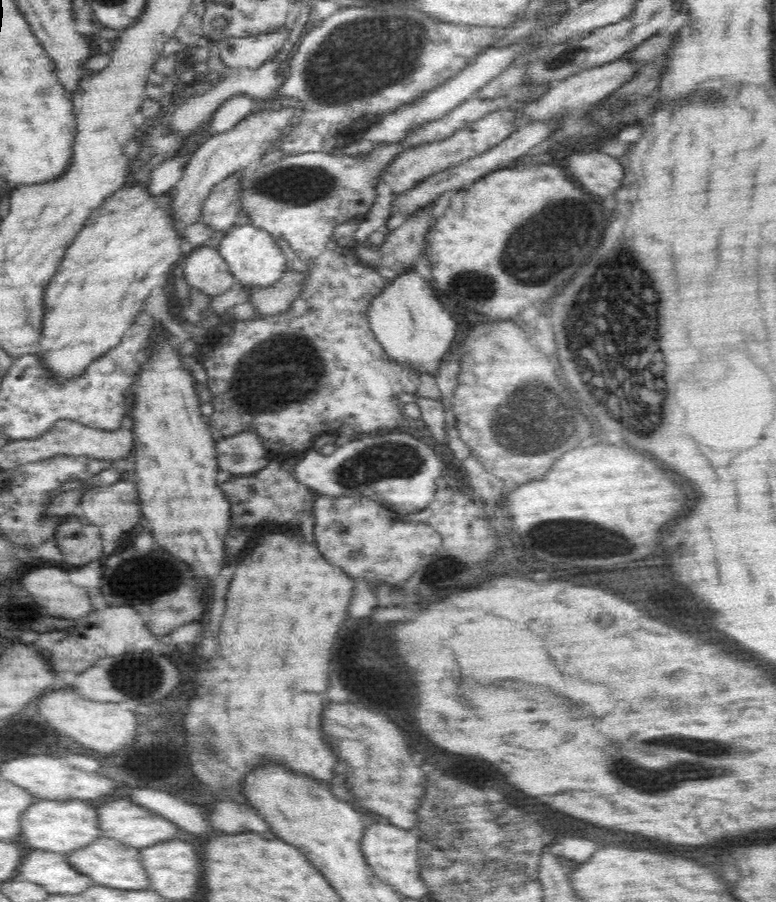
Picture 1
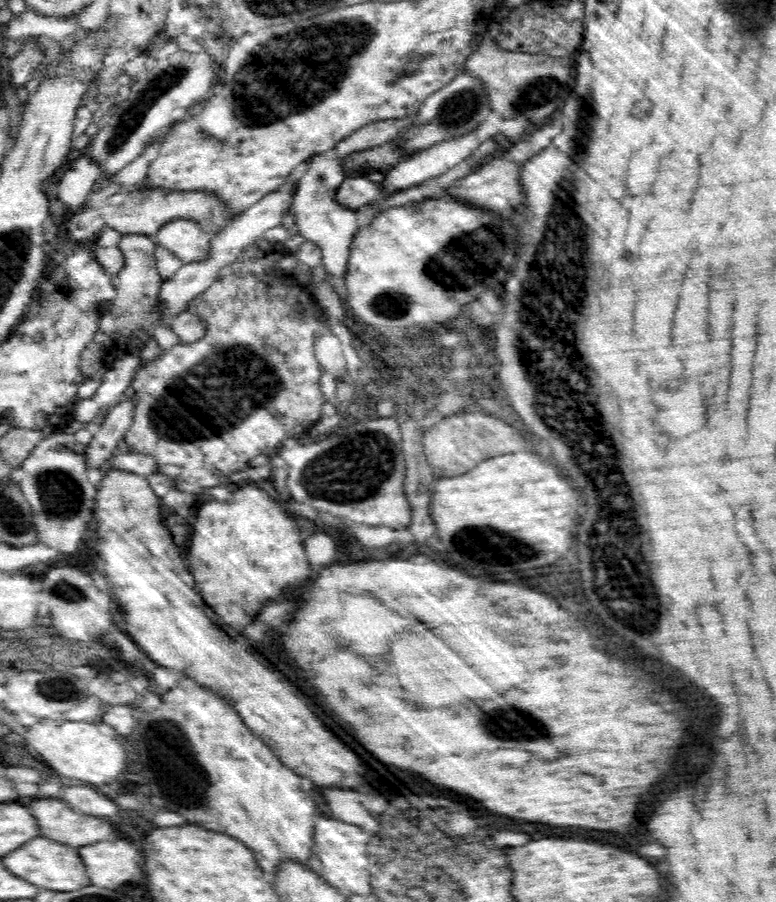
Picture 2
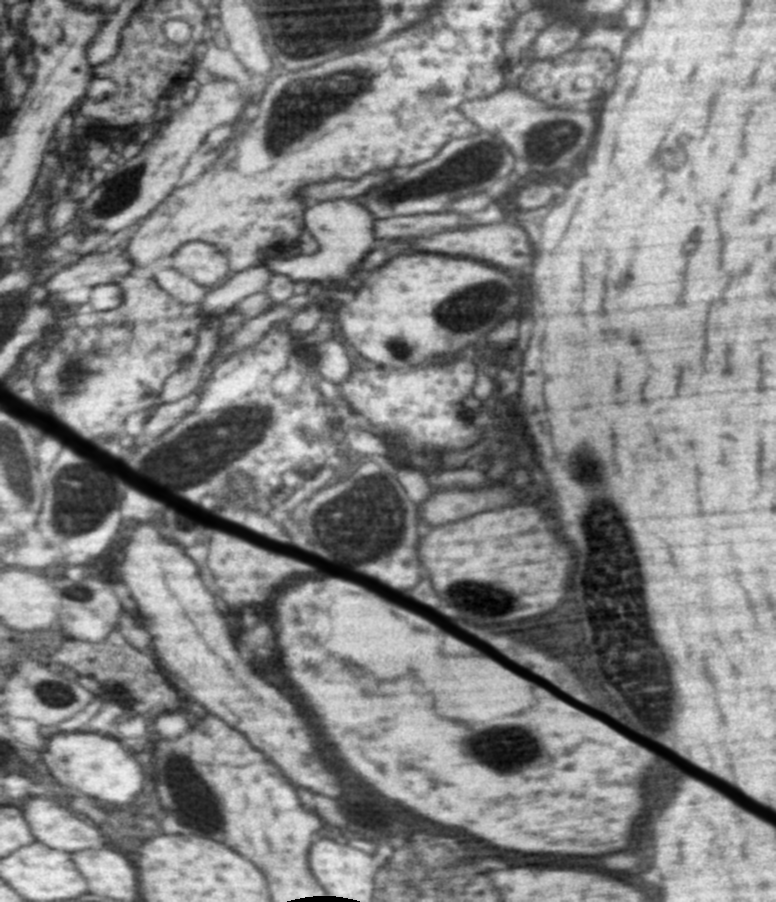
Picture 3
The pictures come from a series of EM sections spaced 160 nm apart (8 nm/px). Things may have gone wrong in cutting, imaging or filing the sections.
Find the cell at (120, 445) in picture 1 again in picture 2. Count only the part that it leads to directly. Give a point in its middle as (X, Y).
(16, 445)

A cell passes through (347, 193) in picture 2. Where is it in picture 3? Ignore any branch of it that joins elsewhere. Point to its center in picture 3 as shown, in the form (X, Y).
(430, 224)

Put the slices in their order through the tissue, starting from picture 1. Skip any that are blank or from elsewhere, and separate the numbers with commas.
1, 2, 3

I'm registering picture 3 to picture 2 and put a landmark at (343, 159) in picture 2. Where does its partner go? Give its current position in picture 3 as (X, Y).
(369, 193)

